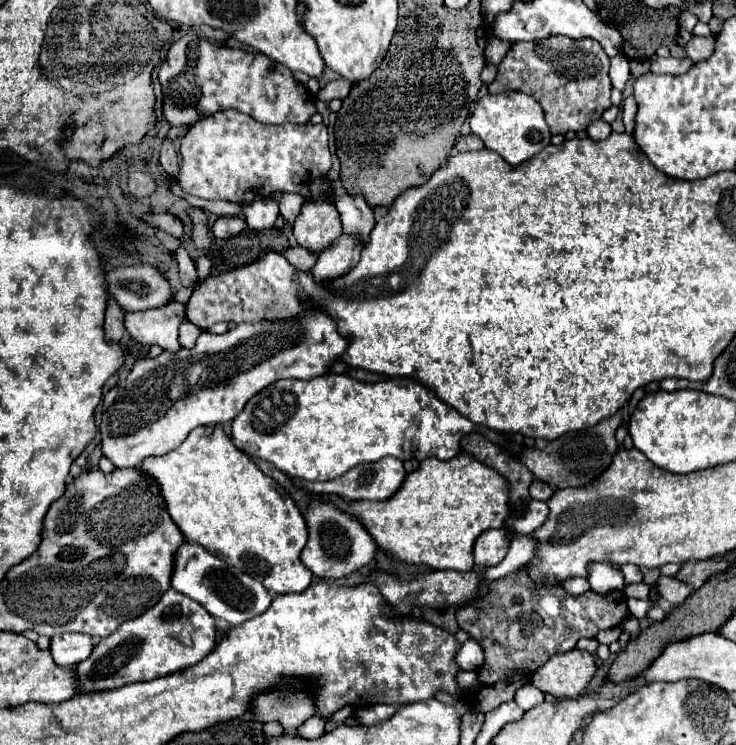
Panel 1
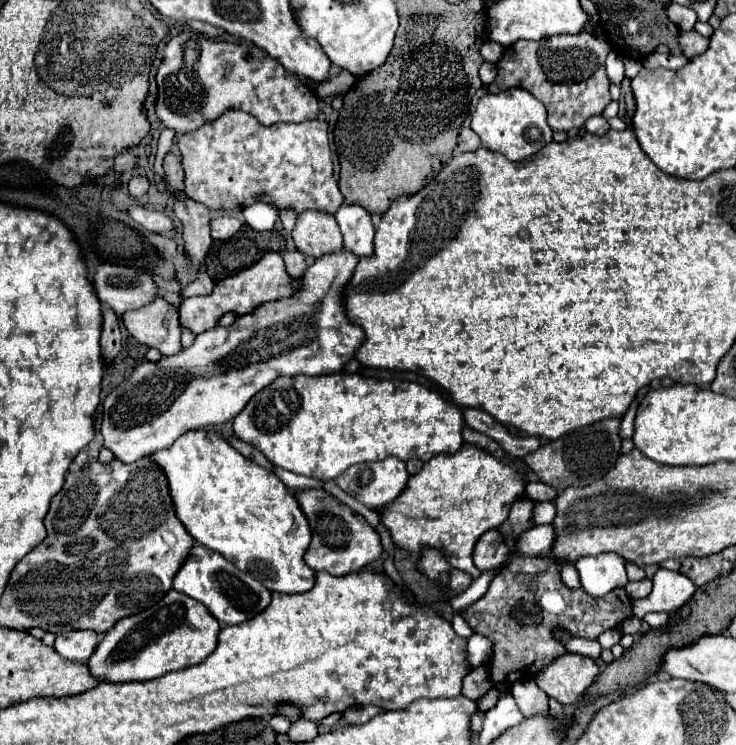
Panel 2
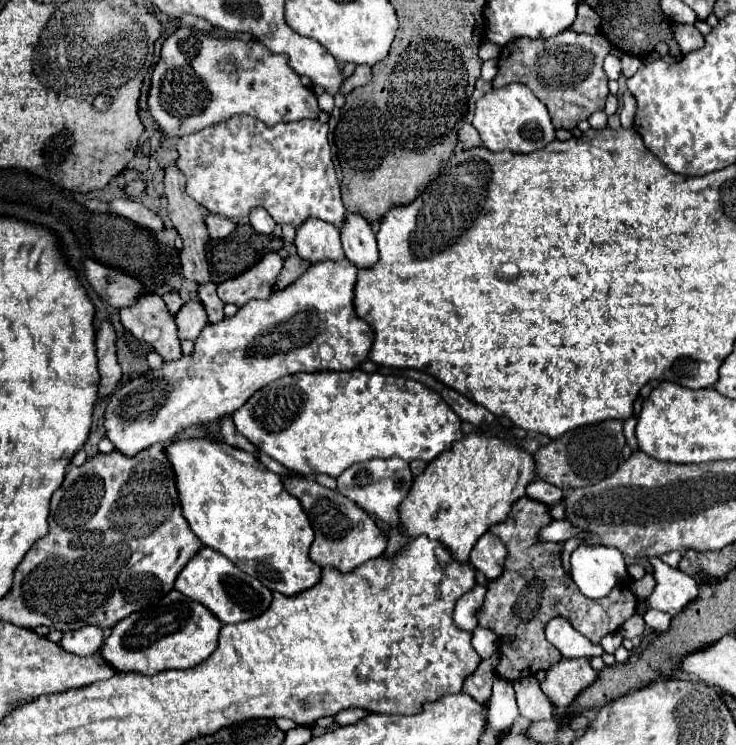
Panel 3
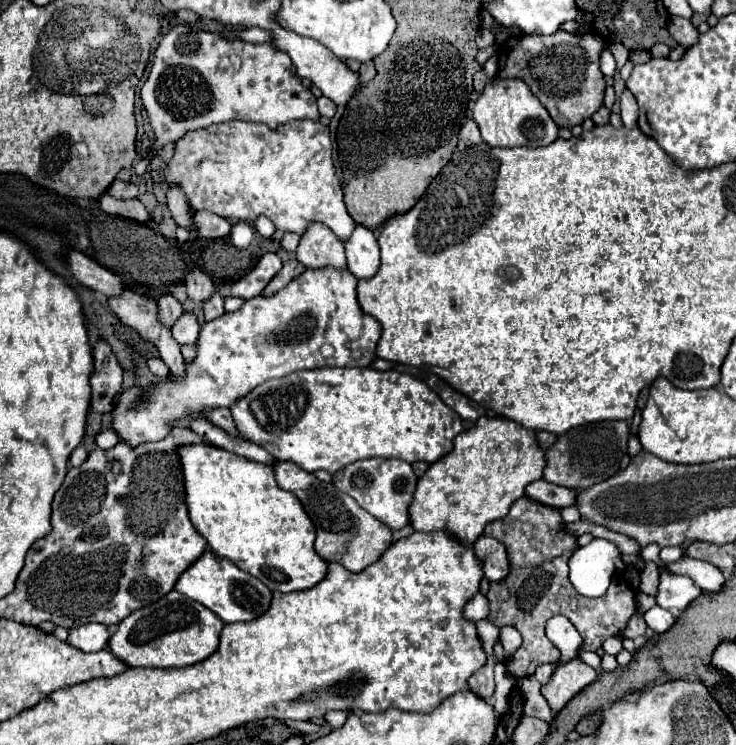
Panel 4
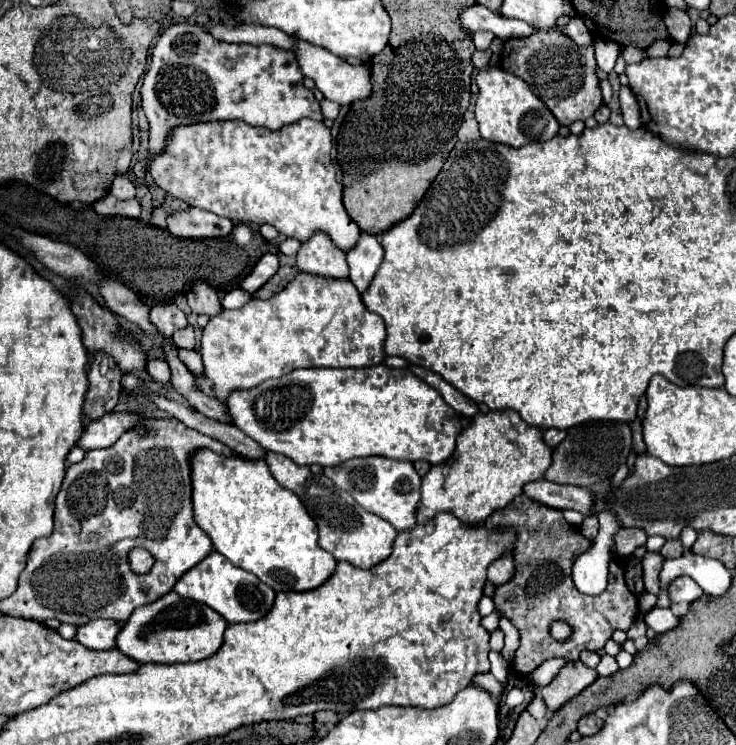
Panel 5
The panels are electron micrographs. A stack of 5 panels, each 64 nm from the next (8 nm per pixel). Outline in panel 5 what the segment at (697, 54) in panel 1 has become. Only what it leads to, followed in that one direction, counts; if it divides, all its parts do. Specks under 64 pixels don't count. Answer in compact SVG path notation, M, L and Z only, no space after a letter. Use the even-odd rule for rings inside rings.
M668 8L668 12L664 14L664 24L666 24L666 28L670 32L670 38L674 42L686 44L686 40L692 34L692 22L690 22L690 18L688 18L688 14L684 10Z

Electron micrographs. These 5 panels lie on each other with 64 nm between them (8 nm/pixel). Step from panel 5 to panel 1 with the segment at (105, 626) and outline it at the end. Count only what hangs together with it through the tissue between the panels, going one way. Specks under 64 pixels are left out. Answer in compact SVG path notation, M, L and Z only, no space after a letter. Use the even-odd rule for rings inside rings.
M60 634L52 638L52 658L56 660L56 664L60 666L76 666L82 660L86 660L92 654L92 636L88 634Z

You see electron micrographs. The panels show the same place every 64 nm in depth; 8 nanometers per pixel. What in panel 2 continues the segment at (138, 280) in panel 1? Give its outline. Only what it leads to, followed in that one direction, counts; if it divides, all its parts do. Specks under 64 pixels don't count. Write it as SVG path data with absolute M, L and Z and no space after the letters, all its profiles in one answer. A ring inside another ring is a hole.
M98 264L94 272L94 288L104 306L110 306L116 314L136 310L156 298L156 284L148 272Z

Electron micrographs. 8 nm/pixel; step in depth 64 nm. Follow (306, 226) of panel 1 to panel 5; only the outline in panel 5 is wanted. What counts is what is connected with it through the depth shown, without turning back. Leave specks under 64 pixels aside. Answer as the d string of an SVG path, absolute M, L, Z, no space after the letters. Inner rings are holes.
M316 232L300 246L296 254L296 268L300 272L326 278L348 278L346 254L338 250L322 232Z

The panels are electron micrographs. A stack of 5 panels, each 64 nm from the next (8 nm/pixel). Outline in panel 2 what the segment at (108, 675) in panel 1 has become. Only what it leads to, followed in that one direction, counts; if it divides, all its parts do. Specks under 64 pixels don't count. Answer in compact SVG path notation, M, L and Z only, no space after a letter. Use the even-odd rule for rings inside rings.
M170 590L154 608L124 618L112 628L112 632L106 632L104 640L90 656L88 666L94 676L110 682L152 680L172 670L196 666L208 658L216 650L218 632L220 622L208 612L208 608L204 608L204 604L182 592Z

